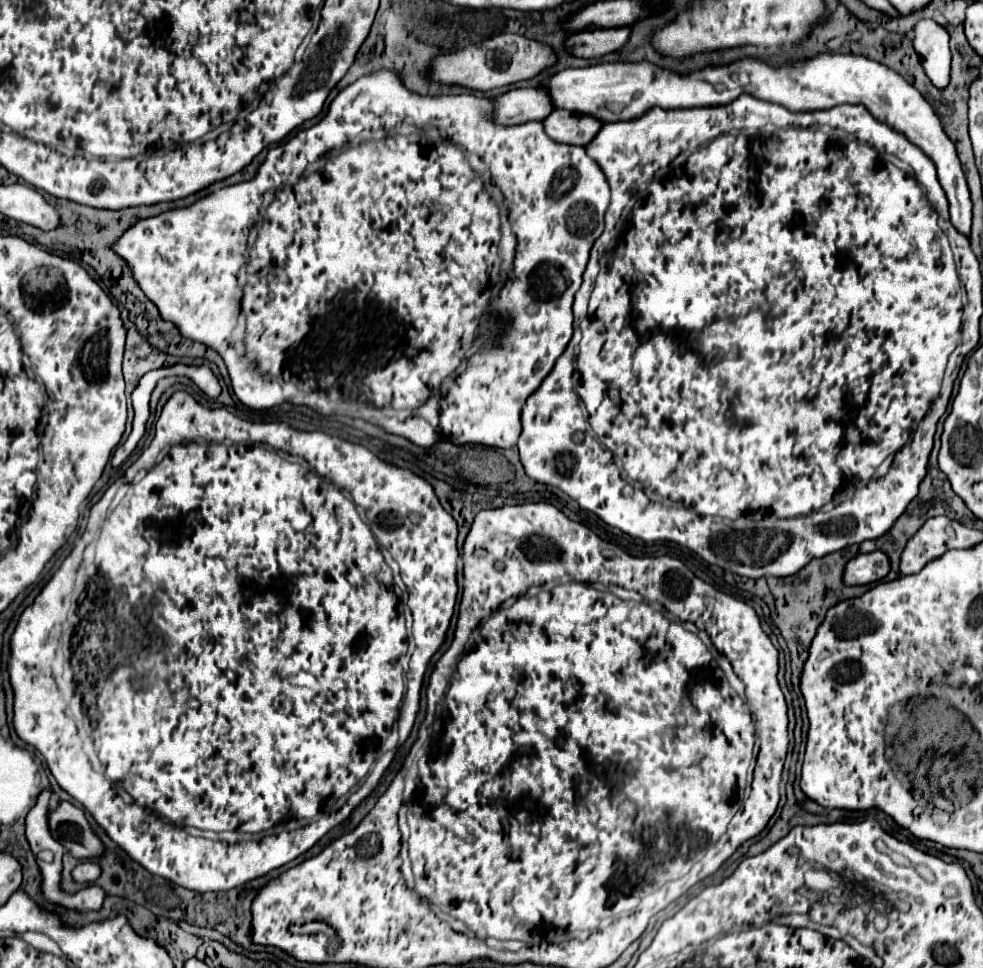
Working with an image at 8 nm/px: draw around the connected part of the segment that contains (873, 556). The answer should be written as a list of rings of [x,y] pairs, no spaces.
[[[871,552],[871,554],[859,554],[855,556],[843,574],[843,580],[847,586],[861,586],[861,584],[873,584],[879,582],[889,574],[891,562],[889,556],[883,552]]]

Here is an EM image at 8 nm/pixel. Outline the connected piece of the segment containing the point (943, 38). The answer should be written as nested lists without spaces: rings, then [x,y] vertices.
[[[919,20],[919,24],[915,26],[913,46],[933,86],[937,86],[939,90],[947,88],[951,72],[951,50],[947,30],[935,24],[933,20]]]

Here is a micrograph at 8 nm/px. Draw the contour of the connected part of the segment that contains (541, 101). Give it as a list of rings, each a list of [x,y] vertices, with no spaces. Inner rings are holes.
[[[547,86],[511,90],[503,96],[497,96],[495,106],[497,122],[505,122],[507,126],[511,126],[513,122],[543,120],[555,110]]]

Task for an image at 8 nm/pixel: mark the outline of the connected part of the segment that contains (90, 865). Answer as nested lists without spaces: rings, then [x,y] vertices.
[[[83,862],[75,866],[71,872],[73,880],[79,884],[93,884],[99,878],[99,874],[101,874],[101,868],[95,862]]]

